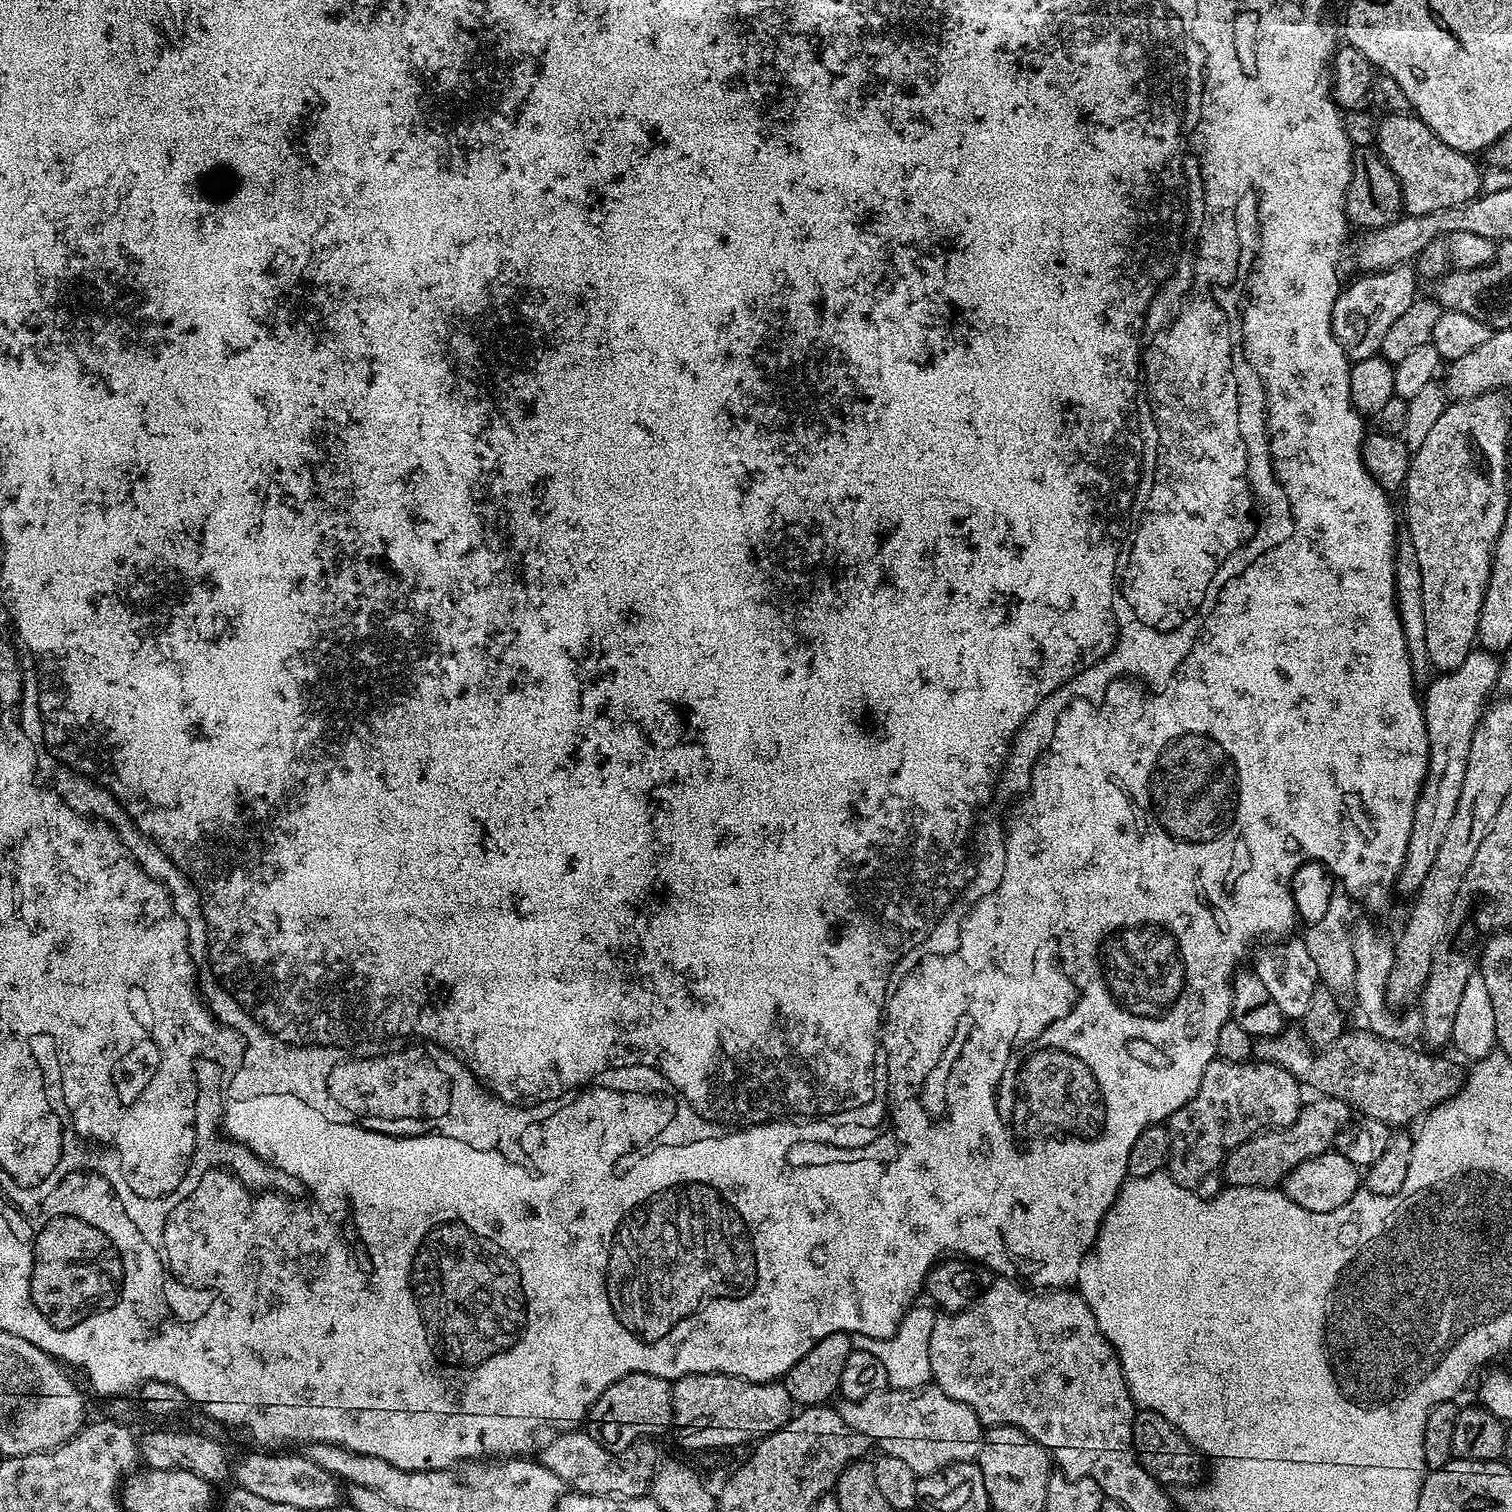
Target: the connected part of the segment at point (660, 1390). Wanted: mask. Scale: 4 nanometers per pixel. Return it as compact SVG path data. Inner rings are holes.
M626 1374L626 1378L618 1378L618 1382L611 1384L601 1394L588 1410L587 1423L592 1424L590 1435L594 1437L604 1448L611 1450L613 1454L627 1453L628 1449L637 1440L656 1438L659 1432L664 1432L673 1427L672 1422L672 1384L667 1380L658 1378L654 1374Z

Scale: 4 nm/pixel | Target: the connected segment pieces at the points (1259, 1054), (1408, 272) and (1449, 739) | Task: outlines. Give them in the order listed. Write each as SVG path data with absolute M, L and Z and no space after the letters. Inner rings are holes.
M1285 1030L1278 1036L1261 1036L1253 1043L1252 1054L1257 1061L1277 1064L1279 1068L1285 1068L1305 1089L1313 1088L1313 1093L1338 1098L1346 1102L1353 1113L1359 1114L1363 1119L1377 1120L1389 1126L1408 1126L1404 1124L1410 1123L1411 1120L1419 1121L1443 1100L1449 1100L1451 1096L1460 1093L1466 1072L1454 1061L1447 1060L1444 1056L1427 1056L1426 1053L1412 1048L1416 1046L1405 1046L1400 1042L1385 1042L1369 1030L1351 1032L1341 1036L1338 1043L1332 1045L1330 1054L1317 1054L1300 1030L1296 1032Z
M1408 266L1388 268L1384 272L1369 272L1359 275L1358 278L1349 288L1347 285L1341 291L1340 297L1334 302L1334 310L1332 311L1332 332L1349 361L1352 362L1377 355L1382 346L1382 338L1386 338L1386 330L1390 330L1390 326L1394 326L1394 322L1398 322L1399 316L1406 314L1406 310L1410 310L1412 301L1418 296L1418 292L1416 292L1418 277L1415 271Z
M1473 650L1466 658L1466 662L1462 662L1462 666L1458 666L1458 670L1453 672L1441 672L1435 678L1436 681L1429 686L1428 689L1423 689L1422 692L1422 707L1424 710L1424 721L1426 722L1426 738L1428 739L1428 769L1426 770L1426 778L1424 779L1424 785L1420 787L1420 797L1418 802L1414 806L1414 822L1410 826L1410 842L1406 846L1406 858L1404 859L1404 865L1402 870L1396 878L1394 885L1395 891L1399 894L1409 894L1409 896L1415 895L1419 892L1422 882L1426 880L1426 874L1430 874L1430 866L1434 866L1434 857L1438 854L1438 846L1442 846L1442 838L1446 834L1446 829L1450 826L1450 818L1454 818L1454 810L1458 807L1458 794L1462 794L1462 781L1466 779L1466 762L1470 762L1470 738L1474 738L1474 730L1478 726L1480 717L1484 715L1484 709L1489 703L1490 697L1488 695L1494 692L1496 688L1496 679L1500 673L1499 659L1493 653L1483 650Z

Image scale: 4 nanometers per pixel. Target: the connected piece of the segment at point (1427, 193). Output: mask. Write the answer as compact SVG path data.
M1388 114L1383 119L1379 121L1374 144L1400 184L1402 208L1407 215L1422 217L1434 214L1438 210L1456 208L1459 204L1475 200L1481 195L1480 172L1471 155L1446 146L1446 142L1442 142L1442 138L1438 138L1434 130L1430 130L1430 126L1422 123L1415 114Z

